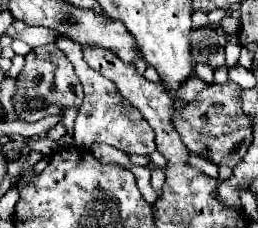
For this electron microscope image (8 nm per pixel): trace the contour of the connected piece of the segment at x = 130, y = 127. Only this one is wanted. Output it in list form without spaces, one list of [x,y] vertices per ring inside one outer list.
[[[62,36],[60,38],[63,39],[58,39],[56,45],[70,59],[70,63],[74,65],[76,75],[80,77],[80,83],[84,87],[84,101],[82,101],[80,113],[74,121],[74,141],[76,141],[76,145],[88,149],[92,143],[108,143],[116,149],[122,149],[124,153],[138,153],[138,155],[154,153],[156,151],[154,131],[148,125],[148,121],[142,117],[142,113],[132,103],[128,103],[128,99],[124,99],[120,95],[120,91],[116,89],[116,85],[110,79],[106,79],[104,75],[100,75],[98,71],[88,67],[88,63],[84,63],[80,43],[76,43],[68,37]]]

